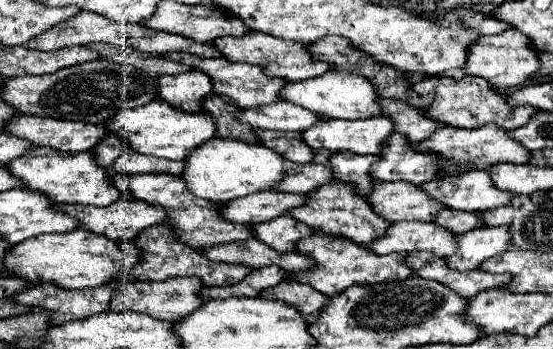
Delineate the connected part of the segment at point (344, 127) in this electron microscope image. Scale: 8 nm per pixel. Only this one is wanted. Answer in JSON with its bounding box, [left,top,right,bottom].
[300,117,394,155]

